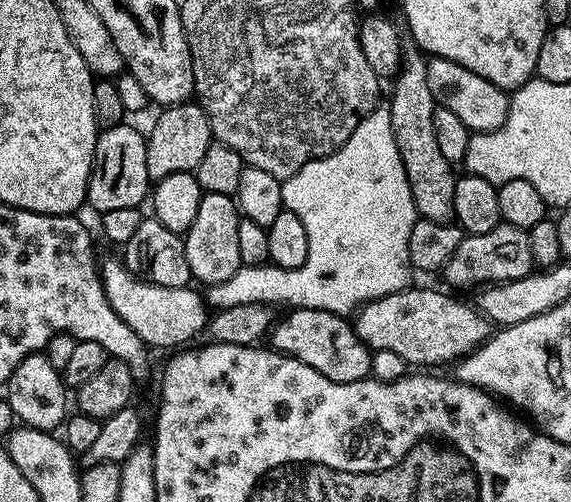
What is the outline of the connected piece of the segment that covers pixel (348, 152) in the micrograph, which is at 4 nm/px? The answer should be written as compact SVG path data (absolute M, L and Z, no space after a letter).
M378 106L367 112L340 150L319 160L309 160L303 168L296 170L296 174L283 180L282 206L304 222L308 234L308 258L299 268L279 271L279 276L261 276L258 270L238 271L217 289L219 305L231 308L255 302L268 306L290 304L291 309L319 308L321 312L335 312L346 318L357 313L363 304L400 292L411 283L408 238L419 215L414 209L414 195L410 193L404 162L394 141L389 107Z

